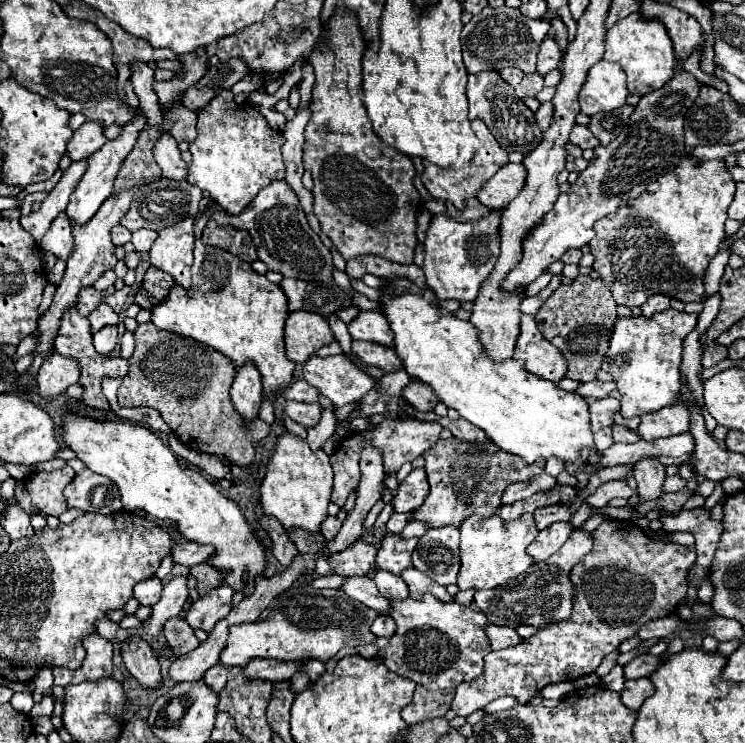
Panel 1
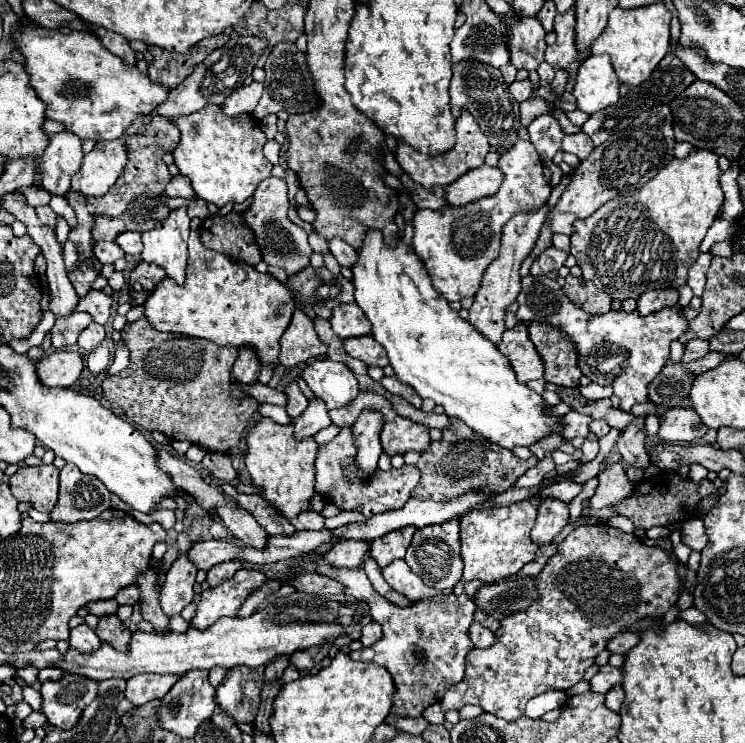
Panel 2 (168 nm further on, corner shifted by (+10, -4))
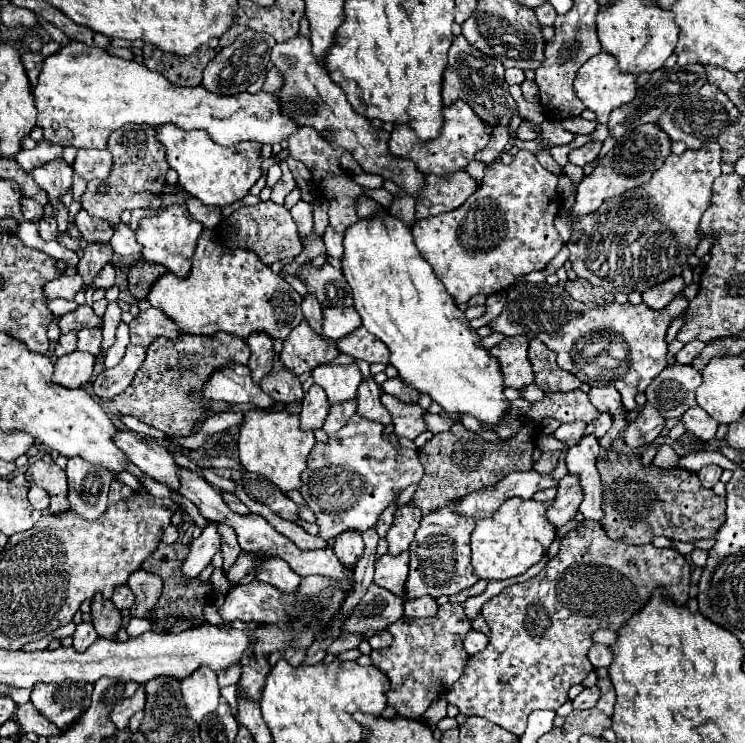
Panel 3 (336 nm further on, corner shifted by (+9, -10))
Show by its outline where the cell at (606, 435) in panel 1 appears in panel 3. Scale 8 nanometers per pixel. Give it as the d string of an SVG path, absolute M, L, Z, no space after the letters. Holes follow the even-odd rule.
M584 435L582 441L570 447L566 455L566 467L572 475L578 475L584 499L580 503L580 513L584 519L600 521L602 513L602 481L596 467L596 457L600 455L600 445L594 435Z

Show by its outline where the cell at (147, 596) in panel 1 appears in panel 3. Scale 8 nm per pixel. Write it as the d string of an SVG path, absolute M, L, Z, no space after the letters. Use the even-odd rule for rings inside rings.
M122 585L122 587L116 587L114 595L112 595L112 603L116 605L116 609L130 609L132 603L134 603L134 595L132 591L128 589L128 585Z

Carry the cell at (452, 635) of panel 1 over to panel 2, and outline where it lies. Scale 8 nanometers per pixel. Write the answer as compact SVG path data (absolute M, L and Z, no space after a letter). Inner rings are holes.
M317 557L315 561L317 565L317 573L319 575L327 575L333 577L335 581L341 581L341 585L345 585L345 593L355 597L355 599L365 599L371 607L371 617L375 623L379 623L383 627L383 637L381 641L377 641L371 649L375 651L373 661L377 665L383 665L395 683L395 695L393 695L393 707L391 713L395 715L405 715L405 717L421 717L423 711L437 703L451 685L459 683L465 675L465 655L473 649L473 643L469 639L469 625L473 623L473 613L475 613L475 601L469 595L435 595L429 599L421 599L411 607L397 607L389 601L385 601L369 583L369 579L365 577L363 569L333 569L331 565L325 565L323 557Z

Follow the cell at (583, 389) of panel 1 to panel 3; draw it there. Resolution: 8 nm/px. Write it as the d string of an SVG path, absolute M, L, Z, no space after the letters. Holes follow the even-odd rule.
M592 387L588 391L588 397L590 397L590 403L598 411L606 411L610 415L614 415L618 407L622 407L620 395L618 395L618 391L614 387Z

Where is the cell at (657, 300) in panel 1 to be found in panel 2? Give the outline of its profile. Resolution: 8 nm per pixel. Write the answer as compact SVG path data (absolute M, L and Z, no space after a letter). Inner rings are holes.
M657 289L657 291L645 291L639 299L637 299L637 311L641 315L649 315L655 313L663 307L671 307L677 305L677 289Z

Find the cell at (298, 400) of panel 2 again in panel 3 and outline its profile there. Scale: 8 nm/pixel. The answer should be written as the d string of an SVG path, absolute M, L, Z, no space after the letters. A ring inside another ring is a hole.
M276 371L276 373L266 375L266 379L262 379L260 387L264 389L264 393L268 393L270 397L274 397L276 401L282 401L286 405L300 403L304 397L298 377L290 371Z

